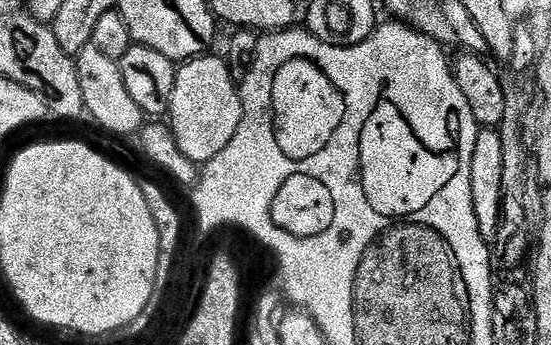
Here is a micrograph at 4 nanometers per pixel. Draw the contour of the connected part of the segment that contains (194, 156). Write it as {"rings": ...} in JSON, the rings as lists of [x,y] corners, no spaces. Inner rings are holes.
{"rings":[[[210,57],[191,58],[177,67],[168,115],[168,125],[174,131],[180,152],[199,164],[212,161],[228,148],[242,119],[242,95],[236,82],[230,79],[232,71],[225,57]]]}

